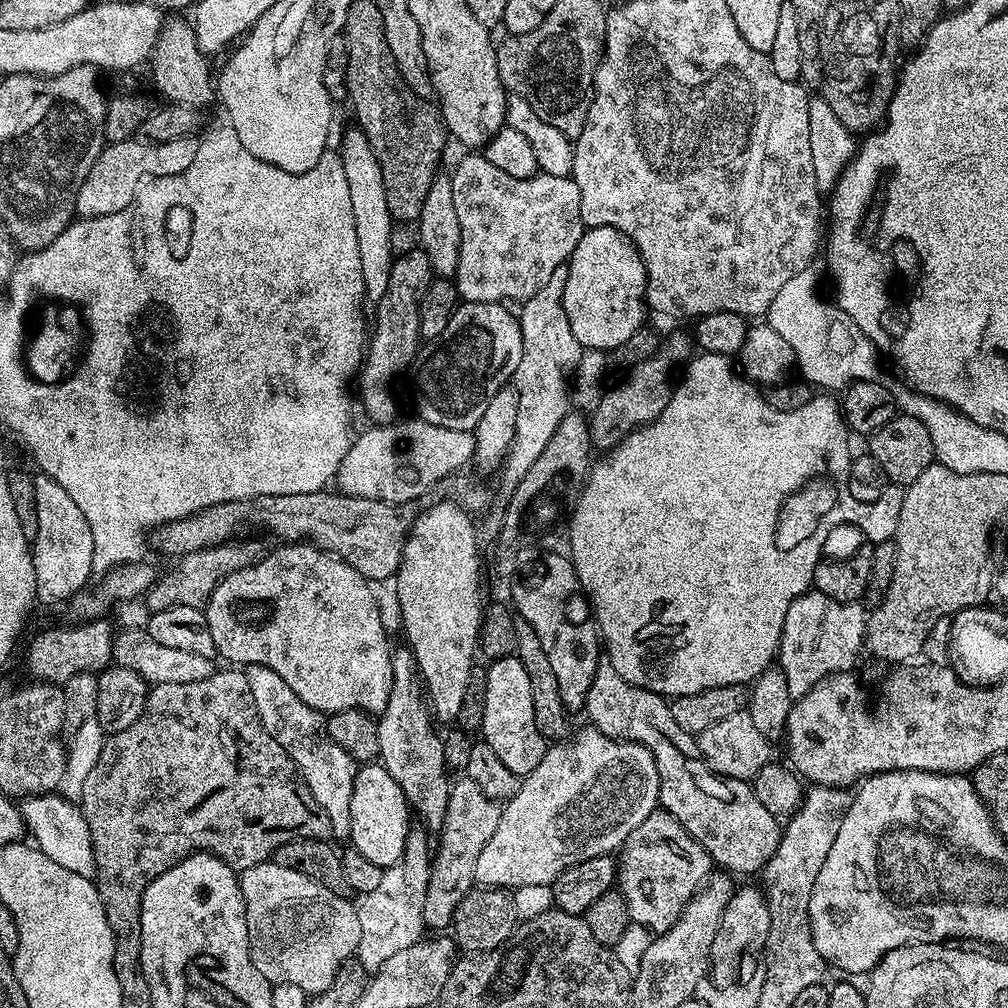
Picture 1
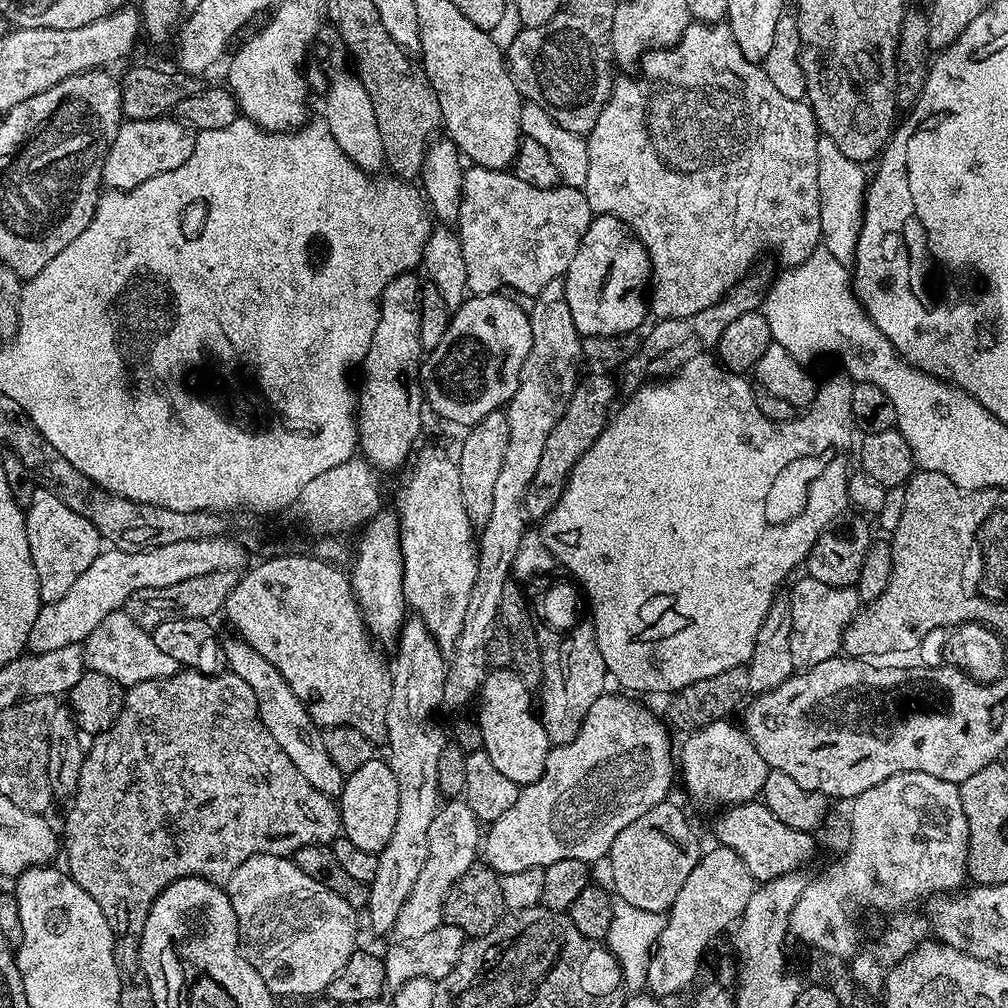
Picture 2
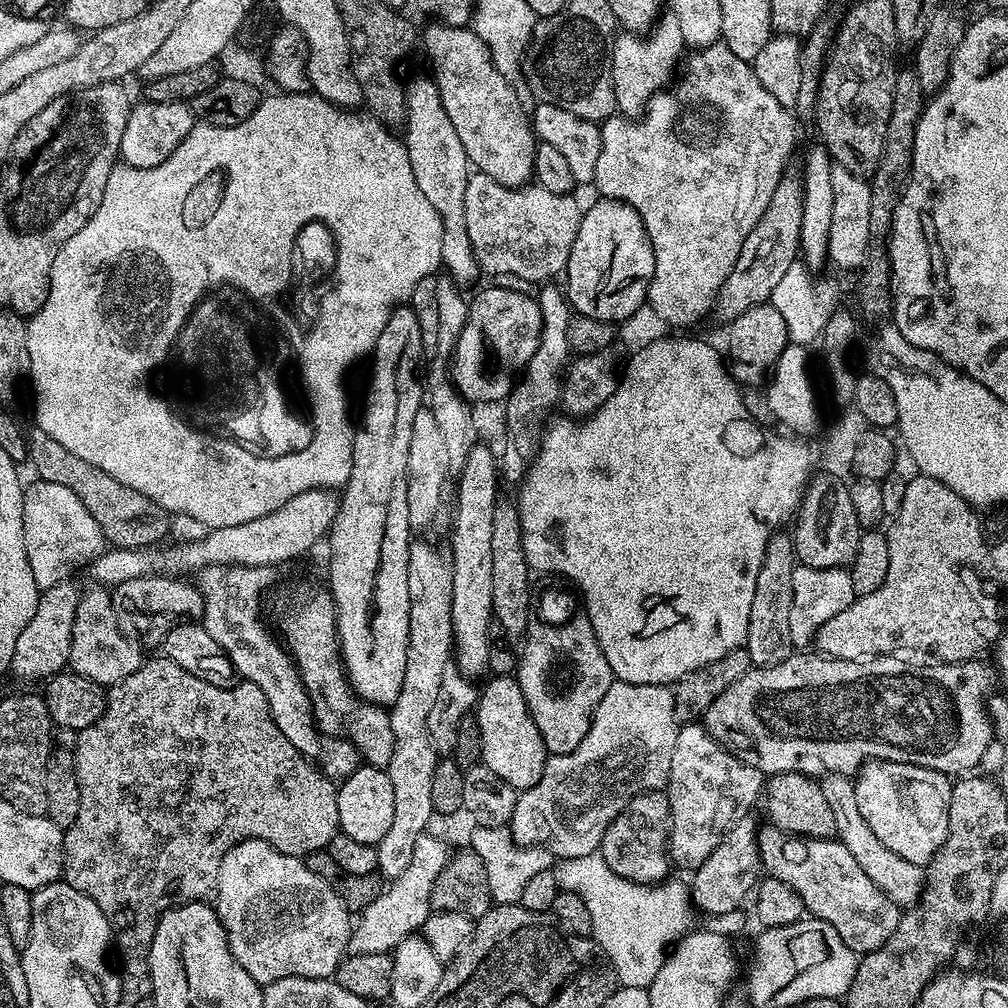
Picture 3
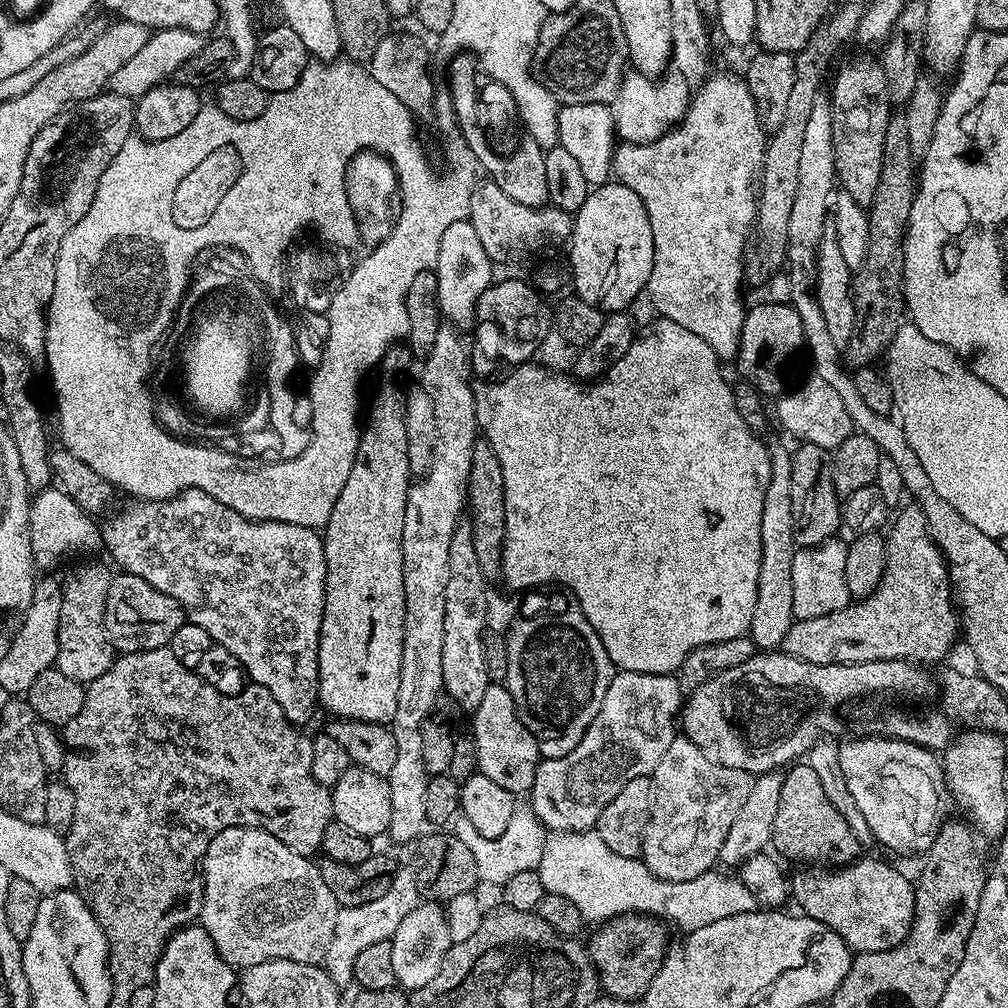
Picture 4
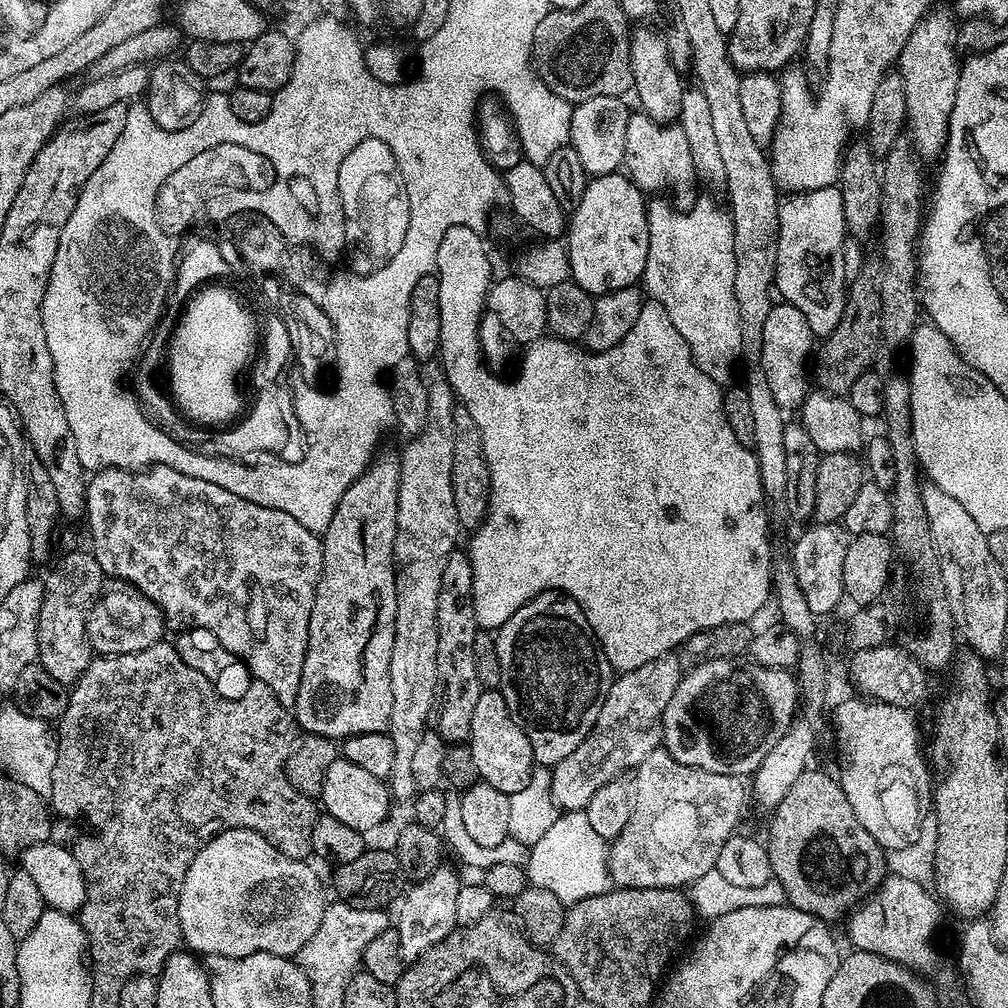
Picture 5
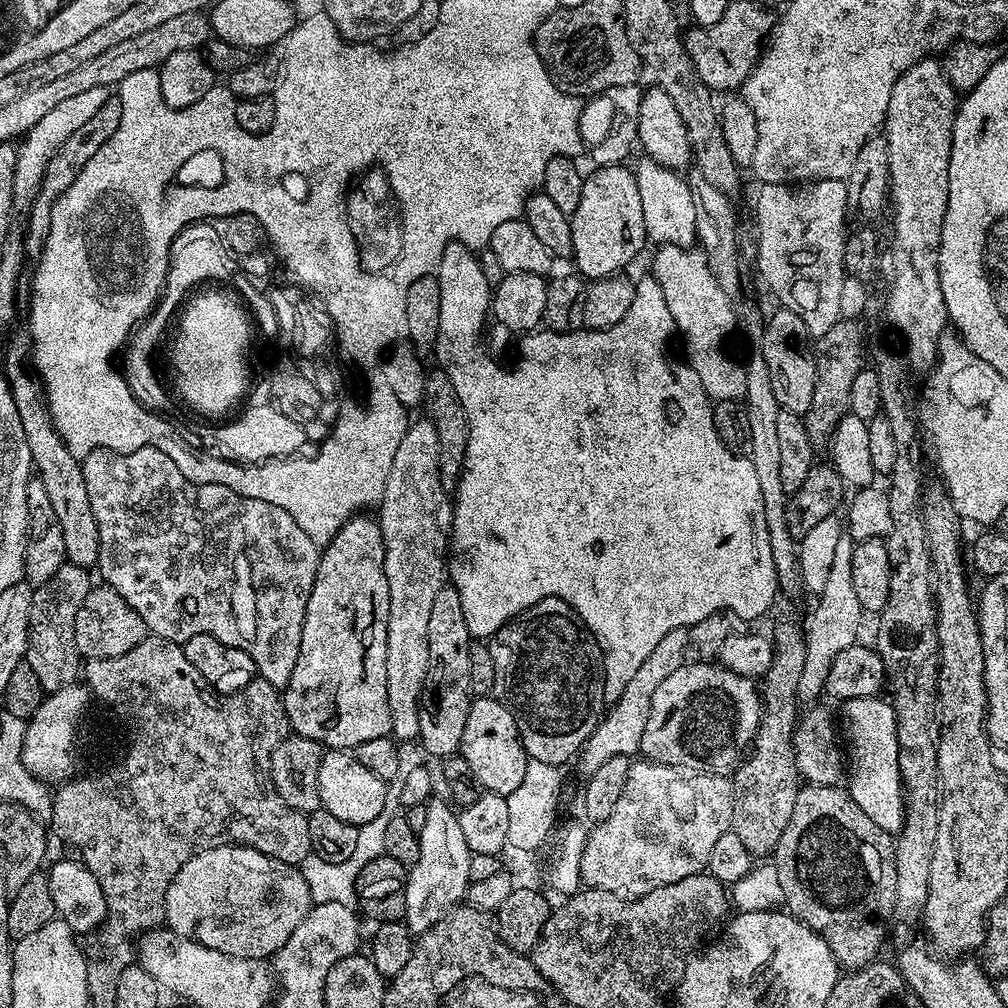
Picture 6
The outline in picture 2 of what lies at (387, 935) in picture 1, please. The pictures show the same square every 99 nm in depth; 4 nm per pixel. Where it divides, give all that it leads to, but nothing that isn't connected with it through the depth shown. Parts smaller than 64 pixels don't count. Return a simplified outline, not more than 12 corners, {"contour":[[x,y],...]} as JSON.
{"contour":[[408,618],[391,657],[386,759],[398,823],[368,924],[391,933],[442,795],[445,653]]}

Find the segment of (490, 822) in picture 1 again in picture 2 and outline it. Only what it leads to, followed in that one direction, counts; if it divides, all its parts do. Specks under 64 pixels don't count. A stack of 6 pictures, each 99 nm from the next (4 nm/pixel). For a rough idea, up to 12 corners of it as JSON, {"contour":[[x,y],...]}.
{"contour":[[460,798],[430,822],[426,866],[393,941],[444,923],[446,894],[477,863],[482,824]]}

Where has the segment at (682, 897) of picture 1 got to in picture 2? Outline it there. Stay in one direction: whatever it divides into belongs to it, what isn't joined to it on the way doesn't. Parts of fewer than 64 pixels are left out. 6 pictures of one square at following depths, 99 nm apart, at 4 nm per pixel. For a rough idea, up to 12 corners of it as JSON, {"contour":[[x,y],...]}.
{"contour":[[671,799],[614,838],[615,895],[667,913],[702,855]]}

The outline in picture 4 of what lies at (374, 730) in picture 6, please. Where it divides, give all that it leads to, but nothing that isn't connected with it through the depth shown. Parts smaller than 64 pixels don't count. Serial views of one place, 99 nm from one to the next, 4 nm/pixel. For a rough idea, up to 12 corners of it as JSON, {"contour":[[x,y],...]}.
{"contour":[[384,384],[322,529],[318,704],[398,710],[410,487]]}

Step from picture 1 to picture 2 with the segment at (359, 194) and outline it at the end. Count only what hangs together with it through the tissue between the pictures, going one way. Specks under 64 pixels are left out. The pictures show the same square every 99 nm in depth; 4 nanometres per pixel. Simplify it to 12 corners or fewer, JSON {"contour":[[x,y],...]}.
{"contour":[[333,39],[322,119],[363,172],[385,167],[366,86]]}

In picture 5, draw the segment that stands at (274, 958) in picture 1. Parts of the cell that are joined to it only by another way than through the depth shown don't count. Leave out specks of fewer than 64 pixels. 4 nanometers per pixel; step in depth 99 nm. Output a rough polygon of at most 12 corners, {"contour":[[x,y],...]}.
{"contour":[[254,830],[198,850],[176,909],[204,958],[295,957],[326,907]]}

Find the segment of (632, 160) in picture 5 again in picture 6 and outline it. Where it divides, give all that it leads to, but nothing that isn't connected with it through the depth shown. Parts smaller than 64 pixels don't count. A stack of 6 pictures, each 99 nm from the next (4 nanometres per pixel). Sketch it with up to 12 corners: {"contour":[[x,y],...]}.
{"contour":[[649,158],[634,164],[644,235],[697,239],[692,185]]}

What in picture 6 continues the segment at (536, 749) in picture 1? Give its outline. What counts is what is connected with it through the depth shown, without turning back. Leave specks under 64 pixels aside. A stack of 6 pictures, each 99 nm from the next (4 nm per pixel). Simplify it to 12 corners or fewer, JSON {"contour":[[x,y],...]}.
{"contour":[[473,699],[460,752],[481,789],[508,796],[528,753],[499,699]]}

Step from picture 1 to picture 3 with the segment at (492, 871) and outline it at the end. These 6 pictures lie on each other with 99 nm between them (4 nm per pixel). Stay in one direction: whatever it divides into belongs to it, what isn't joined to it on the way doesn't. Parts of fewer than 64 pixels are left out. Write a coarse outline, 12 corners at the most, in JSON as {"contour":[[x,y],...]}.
{"contour":[[613,679],[586,738],[517,795],[513,840],[595,853],[667,785],[669,685]]}

